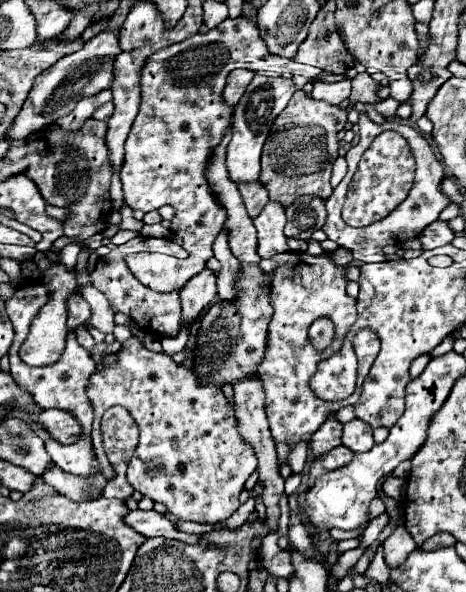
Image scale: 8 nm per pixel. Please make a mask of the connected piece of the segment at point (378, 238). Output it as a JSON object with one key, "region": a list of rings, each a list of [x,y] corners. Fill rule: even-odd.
{"region":[[[360,112],[360,120],[358,120],[358,138],[356,142],[352,144],[352,148],[348,150],[346,154],[346,162],[348,162],[348,172],[344,176],[344,180],[338,184],[338,188],[334,188],[332,196],[326,200],[326,210],[328,210],[328,220],[326,224],[322,226],[322,230],[326,232],[326,236],[330,240],[334,240],[338,246],[342,248],[348,248],[354,252],[354,258],[360,260],[360,262],[382,262],[384,260],[384,254],[382,254],[382,248],[388,246],[388,244],[402,244],[410,238],[416,238],[420,236],[420,232],[432,224],[434,220],[438,220],[440,212],[450,204],[448,202],[448,196],[440,190],[442,186],[442,180],[444,180],[444,168],[442,164],[438,162],[438,158],[434,156],[430,144],[424,140],[424,136],[420,132],[416,132],[414,128],[410,126],[404,126],[400,122],[384,122],[384,124],[376,124],[368,118],[366,112]],[[382,130],[394,130],[398,134],[402,134],[408,144],[410,144],[410,150],[412,150],[412,156],[416,160],[416,178],[414,178],[414,184],[412,184],[412,190],[408,194],[408,198],[404,202],[400,202],[400,206],[396,210],[392,210],[392,214],[388,214],[386,218],[382,218],[380,222],[372,222],[372,226],[366,226],[366,228],[352,228],[348,226],[342,216],[340,216],[340,210],[342,210],[342,204],[344,204],[344,198],[346,198],[346,190],[348,190],[348,184],[354,176],[354,166],[360,162],[362,154],[366,152],[366,148],[370,146],[370,136],[378,136]]]}

